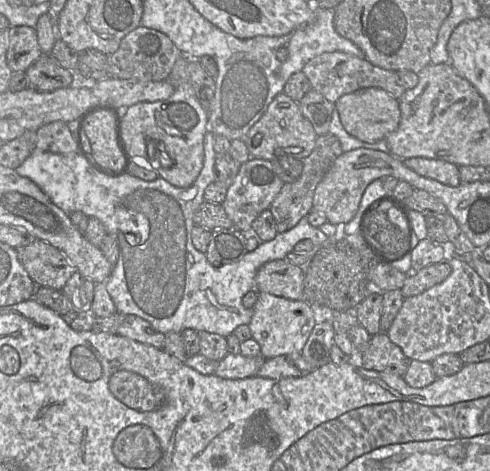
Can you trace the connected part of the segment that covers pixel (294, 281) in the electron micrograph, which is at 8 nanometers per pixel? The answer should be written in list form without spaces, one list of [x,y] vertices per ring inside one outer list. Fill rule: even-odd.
[[[287,259],[265,263],[256,273],[255,289],[290,300],[304,300],[304,272]]]

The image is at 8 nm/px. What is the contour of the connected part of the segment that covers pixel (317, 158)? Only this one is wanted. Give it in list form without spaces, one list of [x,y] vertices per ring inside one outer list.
[[[331,133],[317,136],[315,147],[309,156],[304,158],[303,170],[298,180],[284,183],[281,191],[271,203],[271,211],[278,233],[283,233],[293,228],[301,218],[307,216],[313,207],[313,197],[318,183],[322,180],[332,162],[343,153],[340,141]]]

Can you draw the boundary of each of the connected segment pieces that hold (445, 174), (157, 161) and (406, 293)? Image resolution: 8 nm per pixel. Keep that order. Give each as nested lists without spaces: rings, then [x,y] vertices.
[[[413,157],[401,159],[405,166],[417,174],[456,187],[461,184],[459,166],[439,159]]]
[[[181,56],[167,79],[175,89],[171,97],[123,109],[121,124],[126,148],[135,158],[135,164],[157,172],[159,177],[178,188],[191,186],[199,176],[204,163],[204,138],[208,131],[209,113],[202,107],[191,83],[189,60]]]
[[[442,261],[423,267],[408,274],[401,288],[404,298],[416,296],[442,283],[450,275],[452,268],[447,261]]]

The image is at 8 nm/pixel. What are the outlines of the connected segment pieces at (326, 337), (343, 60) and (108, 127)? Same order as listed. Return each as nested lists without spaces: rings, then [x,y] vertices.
[[[331,322],[316,323],[301,351],[302,357],[313,367],[329,363],[335,334]]]
[[[326,52],[308,61],[302,72],[309,80],[312,89],[323,95],[328,101],[336,103],[343,95],[363,88],[381,88],[399,99],[406,91],[401,85],[396,71],[386,70],[371,64],[365,58],[358,58],[344,52]]]
[[[106,111],[92,114],[84,125],[92,153],[97,162],[113,171],[120,171],[125,165],[121,152],[115,118]]]

